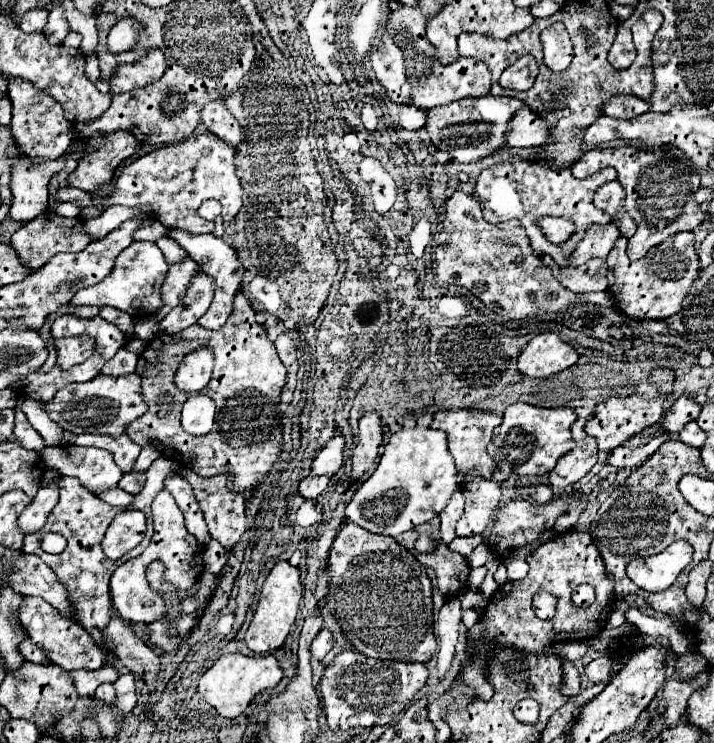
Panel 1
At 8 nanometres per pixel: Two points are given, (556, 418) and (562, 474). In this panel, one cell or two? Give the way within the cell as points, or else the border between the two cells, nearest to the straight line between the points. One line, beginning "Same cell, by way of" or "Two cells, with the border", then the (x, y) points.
Two cells, with the border (549, 473), (555, 468), (557, 461), (563, 455), (566, 455), (571, 449), (576, 447), (571, 429), (573, 423), (578, 418)

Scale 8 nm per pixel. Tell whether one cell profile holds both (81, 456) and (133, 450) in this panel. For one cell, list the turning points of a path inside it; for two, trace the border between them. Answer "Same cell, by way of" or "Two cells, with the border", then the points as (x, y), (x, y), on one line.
Two cells, with the border (75, 444), (83, 447), (98, 447), (109, 451), (113, 455), (115, 463), (124, 474)

